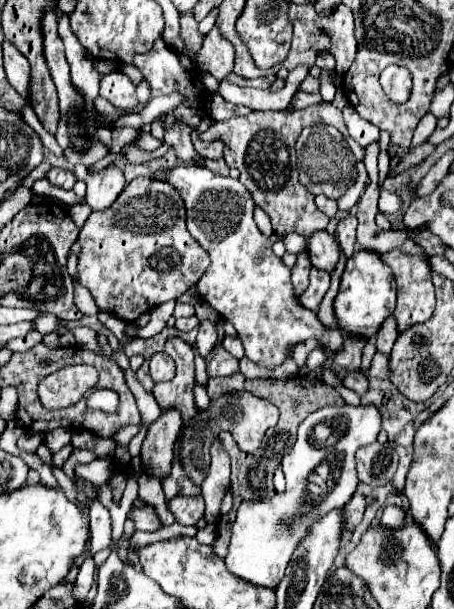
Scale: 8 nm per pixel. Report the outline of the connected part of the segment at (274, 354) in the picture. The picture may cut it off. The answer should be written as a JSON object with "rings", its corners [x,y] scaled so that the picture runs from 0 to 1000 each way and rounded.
{"rings":[[[383,273],[374,279],[370,299],[401,319],[401,325],[410,332],[419,384],[458,414],[458,420],[467,427],[463,440],[449,447],[449,453],[432,466],[436,479],[441,479],[449,496],[458,496],[489,522],[502,522],[515,532],[529,558],[537,562],[537,575],[542,575],[546,591],[555,591],[559,598],[568,598],[577,604],[608,604],[626,591],[634,591],[639,575],[656,562],[670,562],[678,555],[696,555],[700,565],[709,571],[727,575],[731,581],[753,578],[753,571],[758,571],[753,545],[744,539],[714,535],[700,525],[696,512],[674,509],[656,496],[648,473],[643,473],[643,463],[639,463],[639,440],[621,430],[621,424],[604,420],[599,394],[586,391],[568,378],[568,371],[555,358],[559,328],[555,328],[551,315],[529,302],[529,296],[489,292],[454,273]]]}

